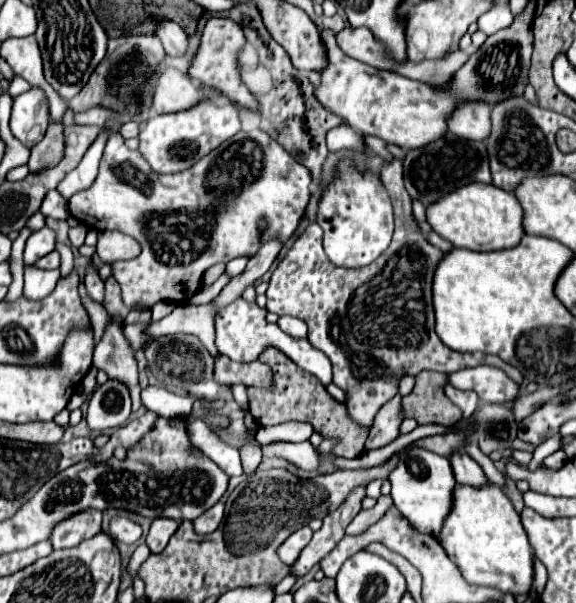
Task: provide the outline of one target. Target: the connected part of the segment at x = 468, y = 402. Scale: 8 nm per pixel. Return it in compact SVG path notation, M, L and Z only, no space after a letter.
M446 385L444 391L446 391L448 399L462 409L462 419L470 419L470 415L472 415L472 413L476 411L476 407L478 407L478 395L472 393L472 391L454 389L452 385Z

